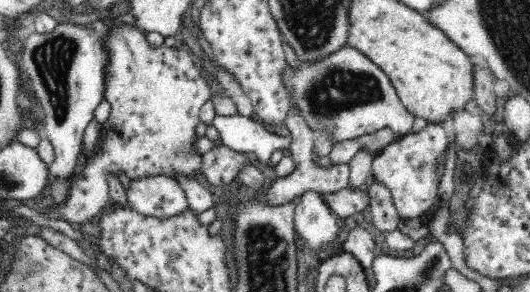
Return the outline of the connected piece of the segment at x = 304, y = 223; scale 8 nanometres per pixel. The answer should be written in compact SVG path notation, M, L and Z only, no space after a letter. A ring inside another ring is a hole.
M307 190L299 196L294 210L294 232L311 250L327 247L335 238L339 224L330 197L316 190Z

